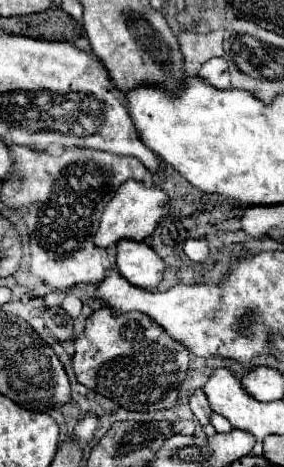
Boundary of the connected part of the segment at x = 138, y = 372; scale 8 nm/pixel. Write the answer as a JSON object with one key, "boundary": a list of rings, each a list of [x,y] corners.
{"boundary":[[[100,307],[92,311],[92,315],[86,319],[84,333],[76,337],[76,353],[72,357],[72,365],[78,383],[108,397],[120,407],[130,411],[158,411],[176,403],[180,381],[184,381],[188,369],[188,355],[190,353],[182,343],[174,341],[164,329],[160,329],[160,325],[154,325],[154,321],[150,321],[150,317],[146,317],[144,313],[110,313],[110,309]]]}

